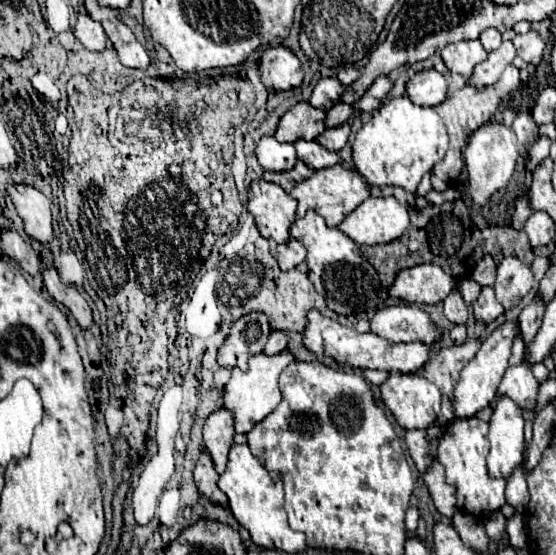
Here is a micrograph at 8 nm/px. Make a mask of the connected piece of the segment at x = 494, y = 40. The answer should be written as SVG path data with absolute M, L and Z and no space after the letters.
M488 28L488 30L484 30L480 34L480 42L482 42L482 46L484 46L486 52L492 52L492 50L500 48L502 38L500 38L500 32L496 28Z

